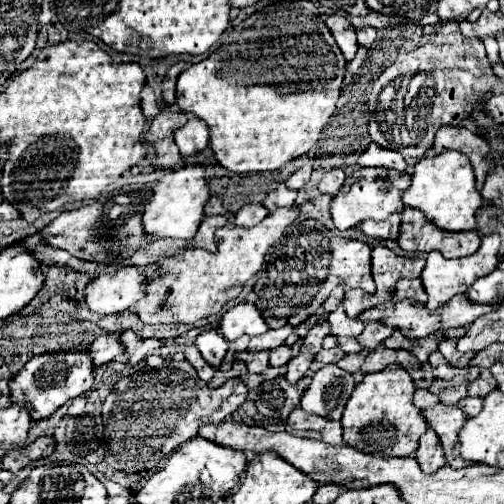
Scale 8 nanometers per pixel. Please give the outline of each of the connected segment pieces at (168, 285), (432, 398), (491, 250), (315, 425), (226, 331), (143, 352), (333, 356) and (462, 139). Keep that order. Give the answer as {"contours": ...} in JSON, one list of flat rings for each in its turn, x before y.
{"contours":[[[293,204,291,208,283,208,277,212,271,212,269,216,263,218,261,224,253,228,243,228,243,226,223,226,215,232,215,242,217,242,217,252,207,252,203,248,187,248,179,252,177,256,165,258,161,262,155,262,151,266,145,266,145,276,147,276,147,294,143,300,135,304,137,316,145,324,173,324,173,322,197,322,207,316,219,314,231,300,235,300,241,292,241,288,261,270,265,254,269,246,281,238,281,234,295,222,299,216,301,208,299,204]],[[419,388,419,390,415,392,415,396,413,396,413,404,415,404,419,410,427,410,427,408,439,404,439,398,437,398,435,394,431,394,429,390]],[[491,232,491,234,487,234,487,236,481,238,479,250,477,250,475,254,471,254,471,256,465,256,465,258,447,260,447,258,443,258,441,254,429,252,429,254,427,254,427,264,425,264,423,272,421,272,423,286,425,286,425,290,427,290,427,294,429,294,427,308,429,308,429,310,435,310,435,308,439,308,441,304,445,304,449,298,453,298,455,294,465,294,477,278,487,276,489,272,493,272,495,266,499,264,499,256,497,256,499,244,501,244,499,234,497,234,497,232]],[[297,406,289,418,287,418,287,424,295,430,323,430,325,424,327,424,327,418,321,418,321,416,315,416,315,414,307,414,305,410,301,410,301,406]],[[239,302,233,308,229,308,221,318,221,334,227,340,237,340,241,334,257,336,267,332,269,326,255,304,251,302]],[[125,330,121,334,121,340,123,340,123,344,129,352,129,364,137,364,145,356,157,354,159,348,163,346,163,340,159,340,159,338,141,338,133,330]],[[329,348,329,350,321,350,319,354,315,354,313,362,311,362,311,372,317,372,323,364,331,364,331,362,339,362,343,358,343,350,341,348]],[[441,126,435,134,435,142,433,142,433,148,429,150,429,154,435,156,443,150,459,150,468,156,470,163,473,164,473,170,475,170,477,188,481,190,485,174,489,172,489,162,485,162,485,154,489,152,487,142,467,128]]]}

